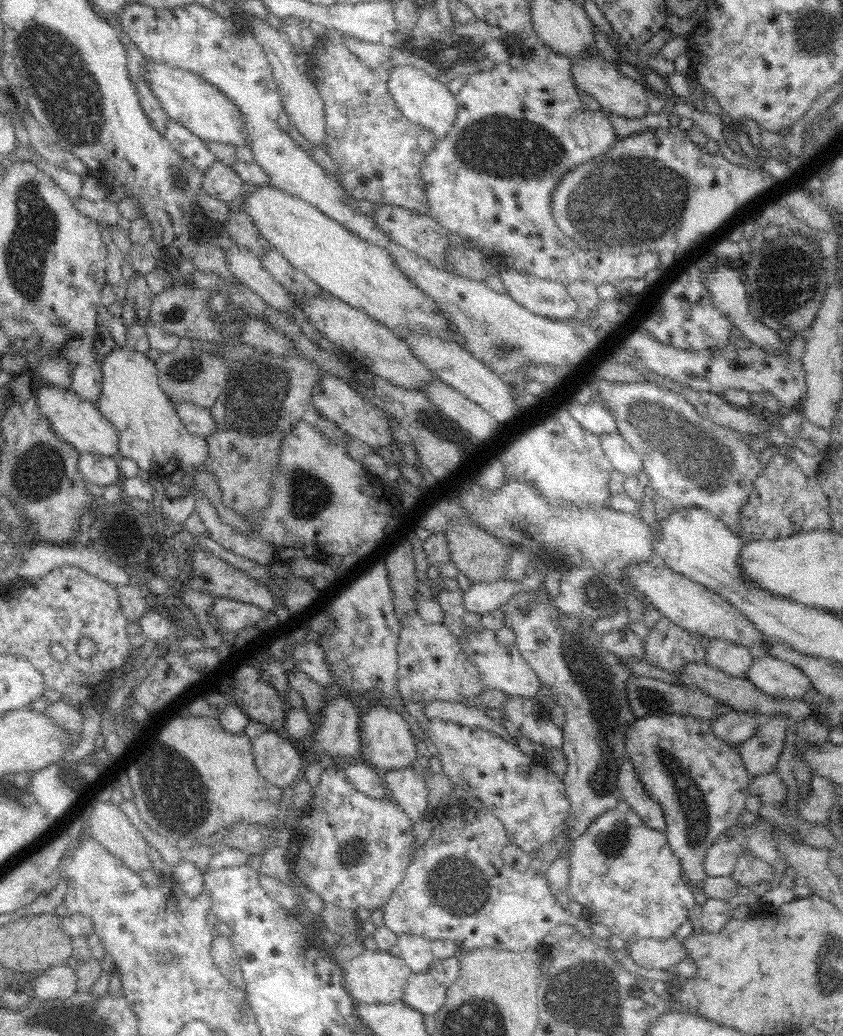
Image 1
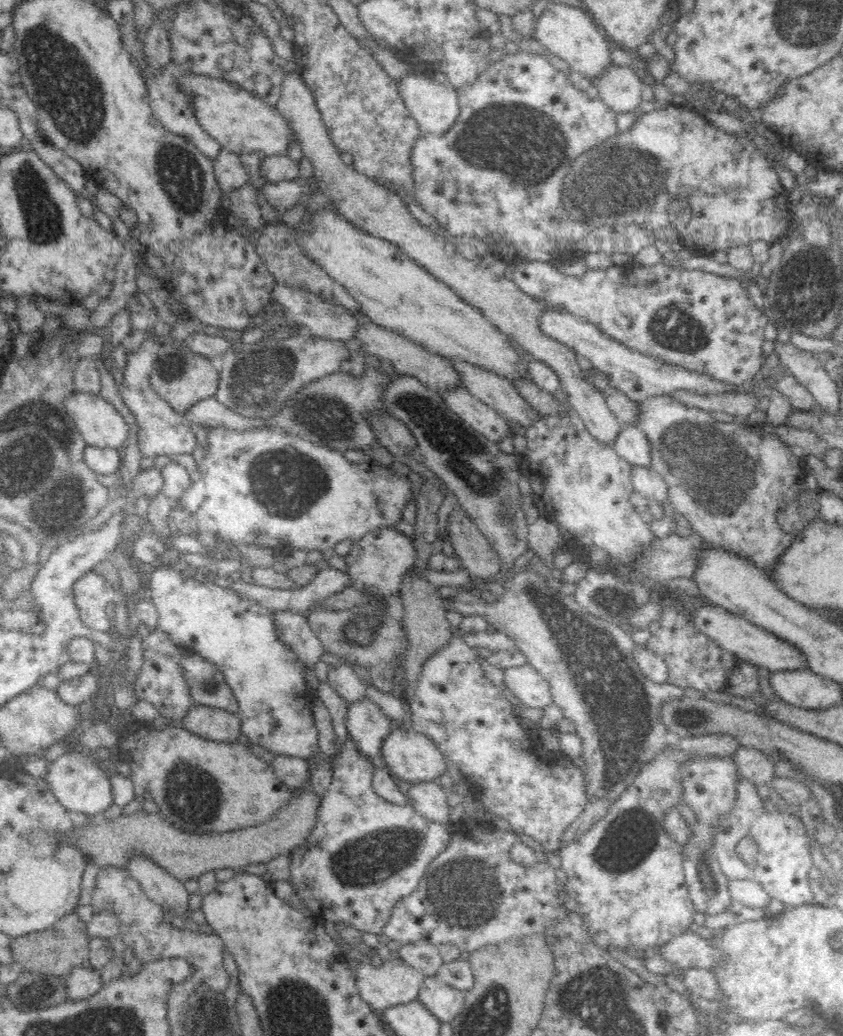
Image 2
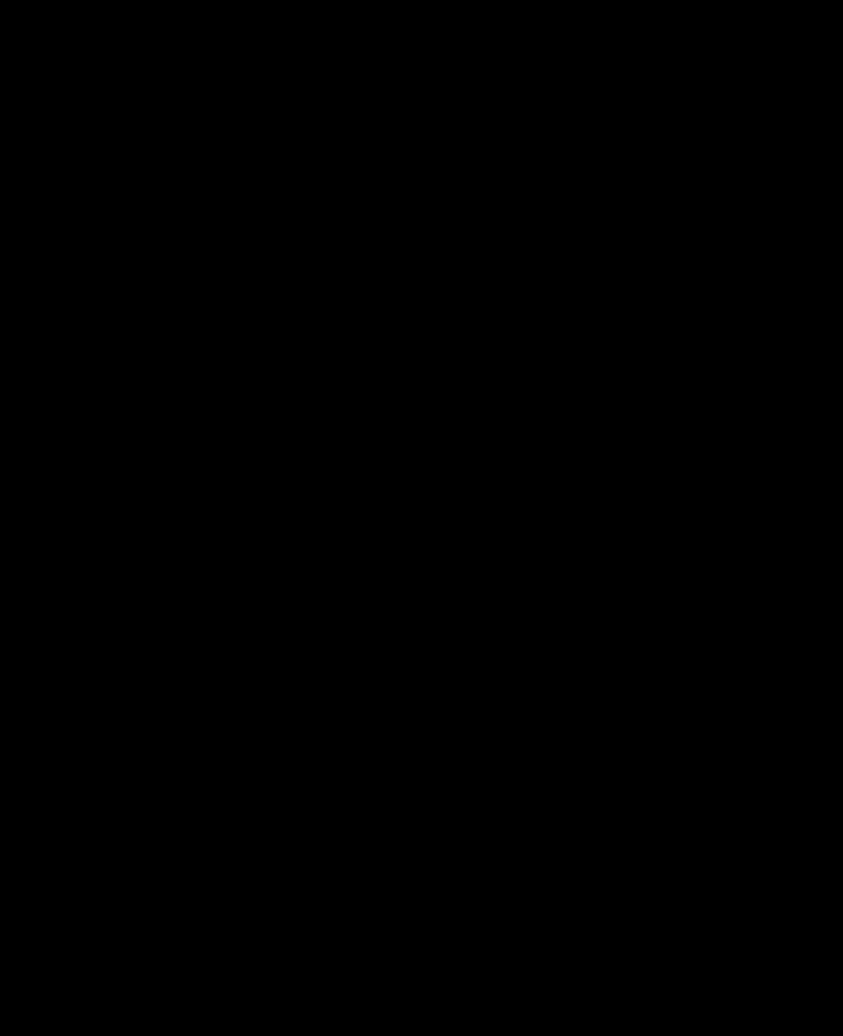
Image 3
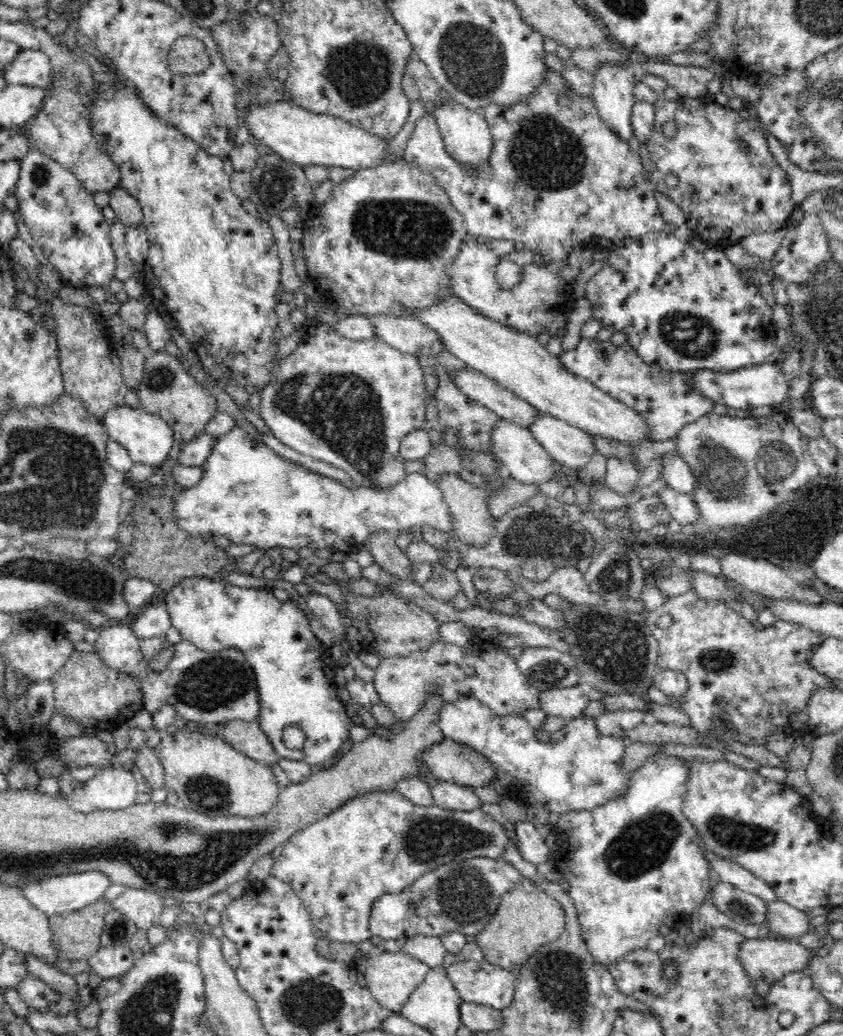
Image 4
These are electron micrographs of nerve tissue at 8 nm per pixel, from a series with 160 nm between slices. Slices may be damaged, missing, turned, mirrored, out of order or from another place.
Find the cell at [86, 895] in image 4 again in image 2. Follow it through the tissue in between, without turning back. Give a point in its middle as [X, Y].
[11, 822]

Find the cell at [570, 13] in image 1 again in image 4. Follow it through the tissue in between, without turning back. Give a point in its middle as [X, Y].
[613, 85]

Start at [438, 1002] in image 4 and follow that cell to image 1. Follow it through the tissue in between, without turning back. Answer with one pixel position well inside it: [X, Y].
[398, 1028]

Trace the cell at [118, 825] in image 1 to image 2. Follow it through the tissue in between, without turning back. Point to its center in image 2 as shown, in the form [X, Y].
[161, 888]

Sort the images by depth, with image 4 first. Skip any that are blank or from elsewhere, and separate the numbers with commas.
4, 2, 1

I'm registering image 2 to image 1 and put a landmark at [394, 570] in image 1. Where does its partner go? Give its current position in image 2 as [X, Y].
[411, 590]

